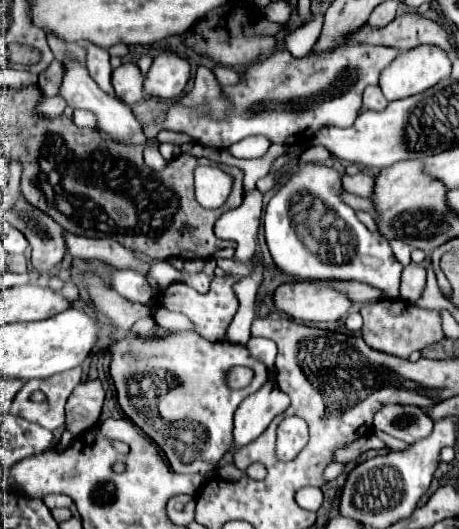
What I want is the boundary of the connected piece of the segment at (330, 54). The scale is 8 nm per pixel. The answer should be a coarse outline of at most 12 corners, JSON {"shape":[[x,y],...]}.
{"shape":[[275,50],[223,86],[225,118],[171,104],[165,128],[225,150],[351,126],[399,54]]}

